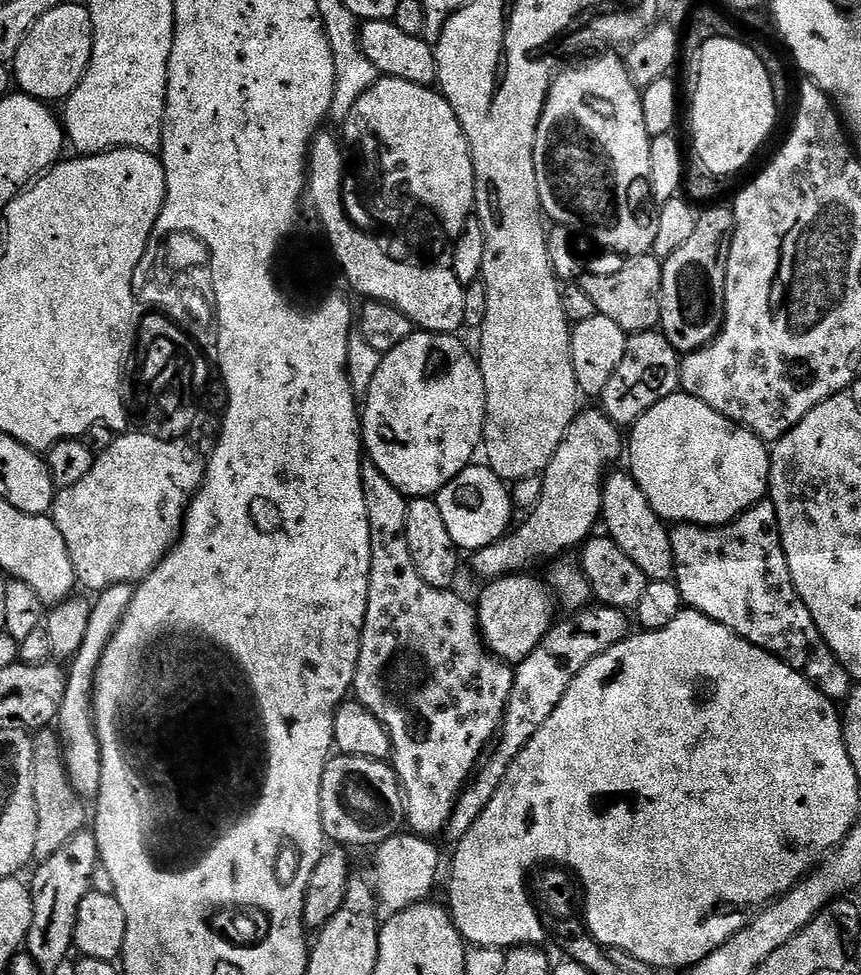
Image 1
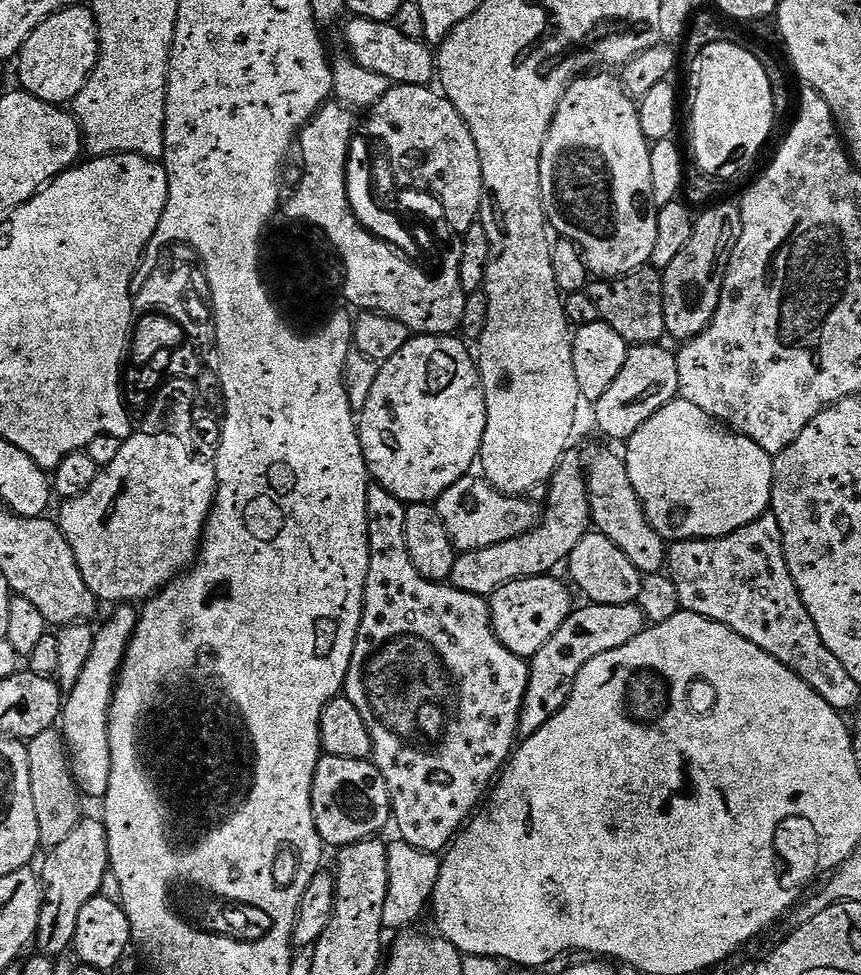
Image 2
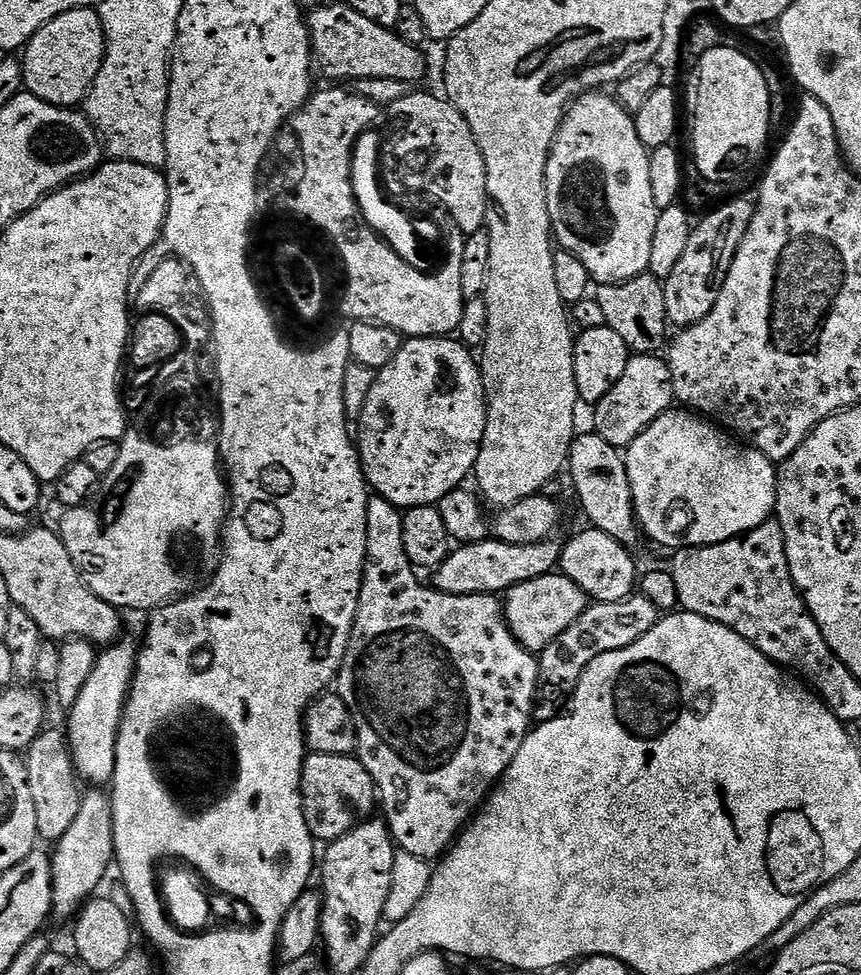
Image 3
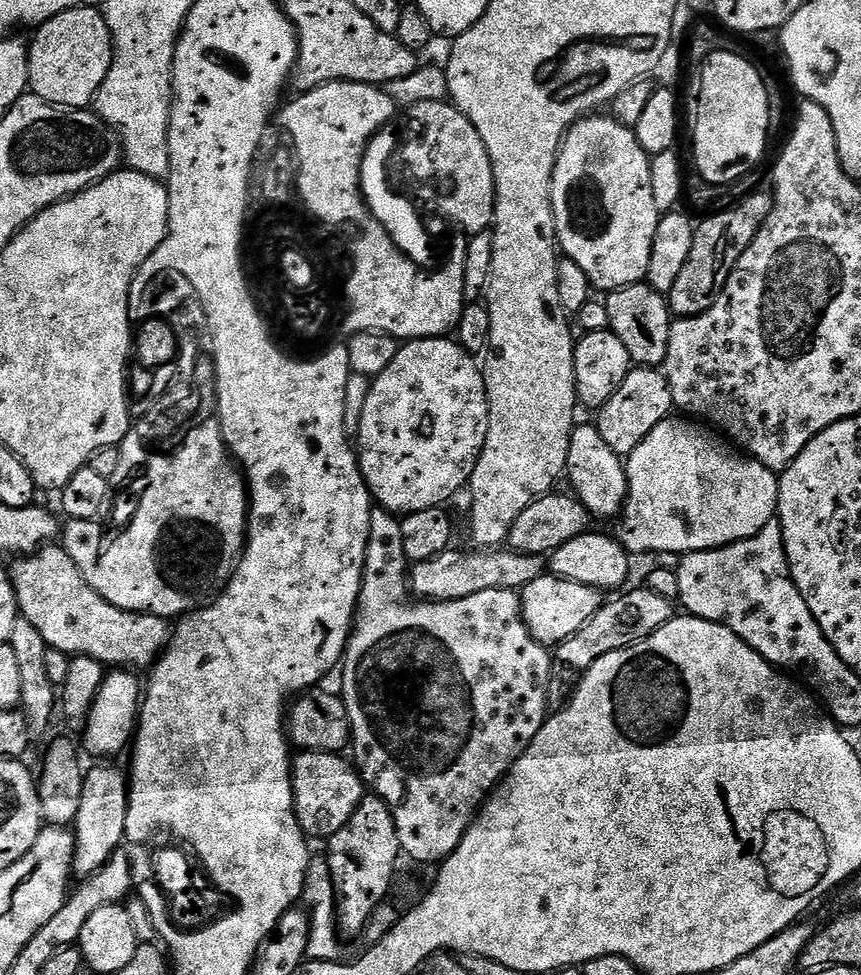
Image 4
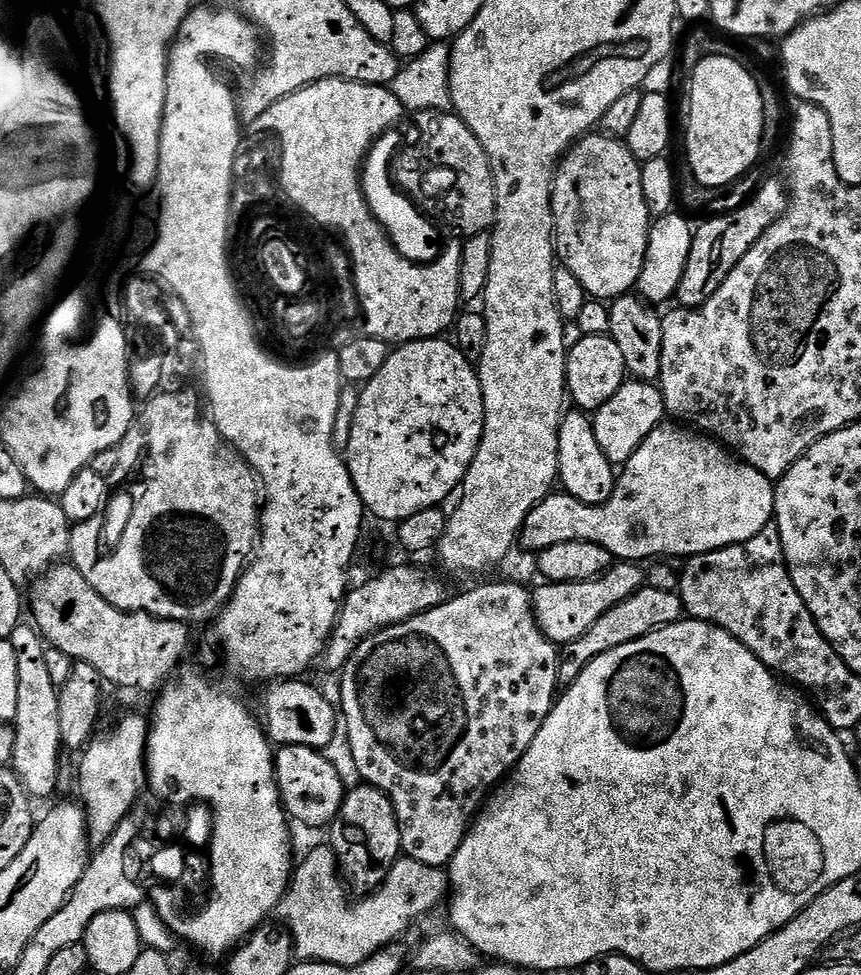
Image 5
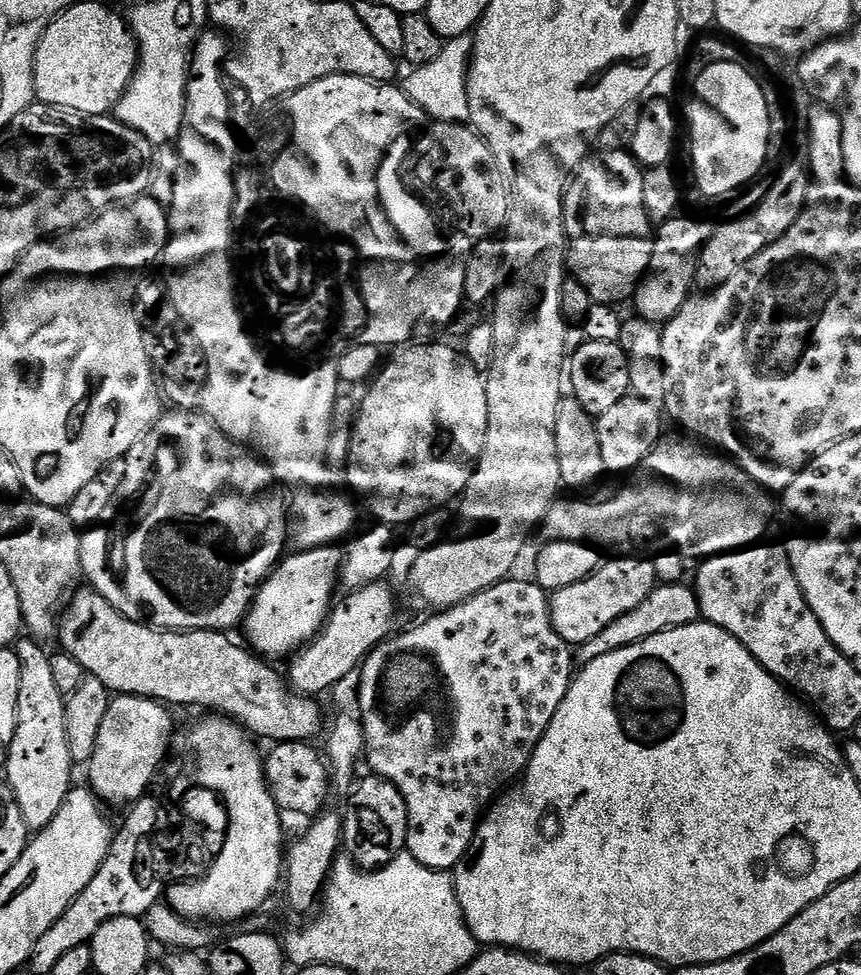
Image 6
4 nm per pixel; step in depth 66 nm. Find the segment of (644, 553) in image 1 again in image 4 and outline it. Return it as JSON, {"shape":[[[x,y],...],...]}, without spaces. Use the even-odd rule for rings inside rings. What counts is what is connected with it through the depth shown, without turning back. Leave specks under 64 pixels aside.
{"shape":[[[580,422],[572,429],[566,480],[572,483],[571,491],[584,505],[589,517],[619,517],[624,500],[628,496],[628,469],[622,457],[614,450],[610,450],[610,446],[606,446],[595,423]]]}

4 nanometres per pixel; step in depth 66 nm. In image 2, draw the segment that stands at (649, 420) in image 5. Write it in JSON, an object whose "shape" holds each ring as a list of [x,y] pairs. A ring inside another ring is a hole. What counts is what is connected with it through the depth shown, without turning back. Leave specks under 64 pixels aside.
{"shape":[[[663,343],[629,347],[626,366],[622,366],[618,378],[614,378],[610,390],[606,390],[602,398],[594,401],[596,424],[610,439],[627,442],[634,430],[638,430],[638,426],[646,422],[646,418],[654,418],[654,414],[658,414],[662,406],[677,399],[680,387],[676,352],[664,347]]]}

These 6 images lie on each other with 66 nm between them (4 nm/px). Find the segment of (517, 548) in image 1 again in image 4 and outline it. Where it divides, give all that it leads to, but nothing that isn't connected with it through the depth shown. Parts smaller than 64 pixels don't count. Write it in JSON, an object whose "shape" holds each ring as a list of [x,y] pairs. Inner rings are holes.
{"shape":[[[449,550],[410,568],[410,592],[424,602],[470,598],[470,594],[482,594],[482,590],[520,590],[545,575],[546,560],[543,556],[523,556],[511,550]]]}

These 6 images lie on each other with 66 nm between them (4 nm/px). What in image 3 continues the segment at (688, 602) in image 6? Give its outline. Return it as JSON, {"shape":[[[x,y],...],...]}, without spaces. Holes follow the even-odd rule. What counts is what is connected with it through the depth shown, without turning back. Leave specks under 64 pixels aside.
{"shape":[[[639,594],[627,596],[622,602],[589,603],[587,610],[539,653],[541,685],[549,684],[556,692],[571,693],[594,658],[602,658],[602,654],[607,652],[634,646],[638,638],[650,634],[661,616],[654,602]]]}

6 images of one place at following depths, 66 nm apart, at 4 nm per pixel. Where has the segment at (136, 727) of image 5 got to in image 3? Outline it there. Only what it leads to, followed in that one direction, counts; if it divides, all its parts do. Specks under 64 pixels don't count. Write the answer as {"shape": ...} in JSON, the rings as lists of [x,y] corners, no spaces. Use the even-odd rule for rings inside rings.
{"shape":[[[90,790],[83,793],[78,814],[70,830],[55,841],[56,853],[51,853],[52,862],[52,911],[53,917],[71,921],[89,899],[97,895],[96,887],[105,883],[108,867],[113,867],[116,847],[114,846],[114,818],[109,793]]]}

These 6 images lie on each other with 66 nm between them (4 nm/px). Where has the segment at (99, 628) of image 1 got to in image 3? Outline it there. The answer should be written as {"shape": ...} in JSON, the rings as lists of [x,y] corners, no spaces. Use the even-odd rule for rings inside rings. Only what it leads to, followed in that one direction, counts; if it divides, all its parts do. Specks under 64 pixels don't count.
{"shape":[[[125,635],[103,649],[96,659],[89,681],[82,688],[78,701],[68,710],[68,747],[72,752],[76,773],[83,781],[102,788],[111,783],[116,772],[117,734],[127,704],[133,675],[136,673],[138,642]]]}

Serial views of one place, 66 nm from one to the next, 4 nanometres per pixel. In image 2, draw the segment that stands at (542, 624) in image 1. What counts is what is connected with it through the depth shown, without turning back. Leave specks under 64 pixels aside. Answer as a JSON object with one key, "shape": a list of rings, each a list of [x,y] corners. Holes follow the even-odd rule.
{"shape":[[[555,575],[522,578],[514,582],[506,582],[490,597],[492,610],[492,629],[496,636],[510,650],[510,654],[530,658],[554,638],[554,633],[562,622],[571,614],[574,607],[574,592],[563,579],[555,580]]]}

